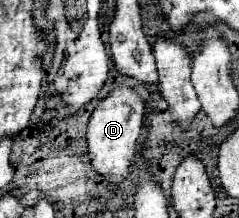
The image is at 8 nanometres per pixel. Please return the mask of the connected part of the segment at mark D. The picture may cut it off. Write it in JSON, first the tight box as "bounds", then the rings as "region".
{"bounds":[86,86,144,184],"region":[[[116,86],[108,98],[100,100],[98,108],[90,118],[88,134],[86,134],[90,162],[96,174],[104,176],[110,184],[120,184],[132,172],[136,142],[142,130],[142,118],[144,118],[144,102],[132,88],[126,86]]]}

